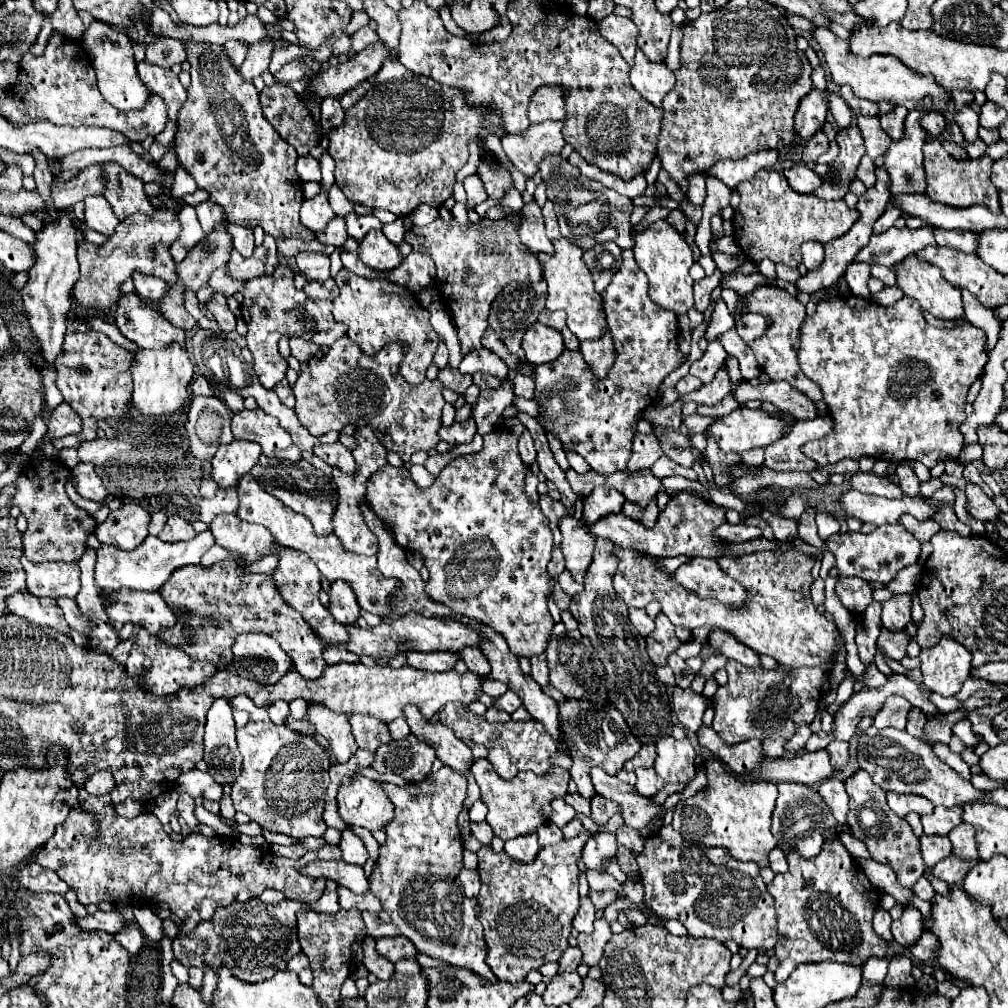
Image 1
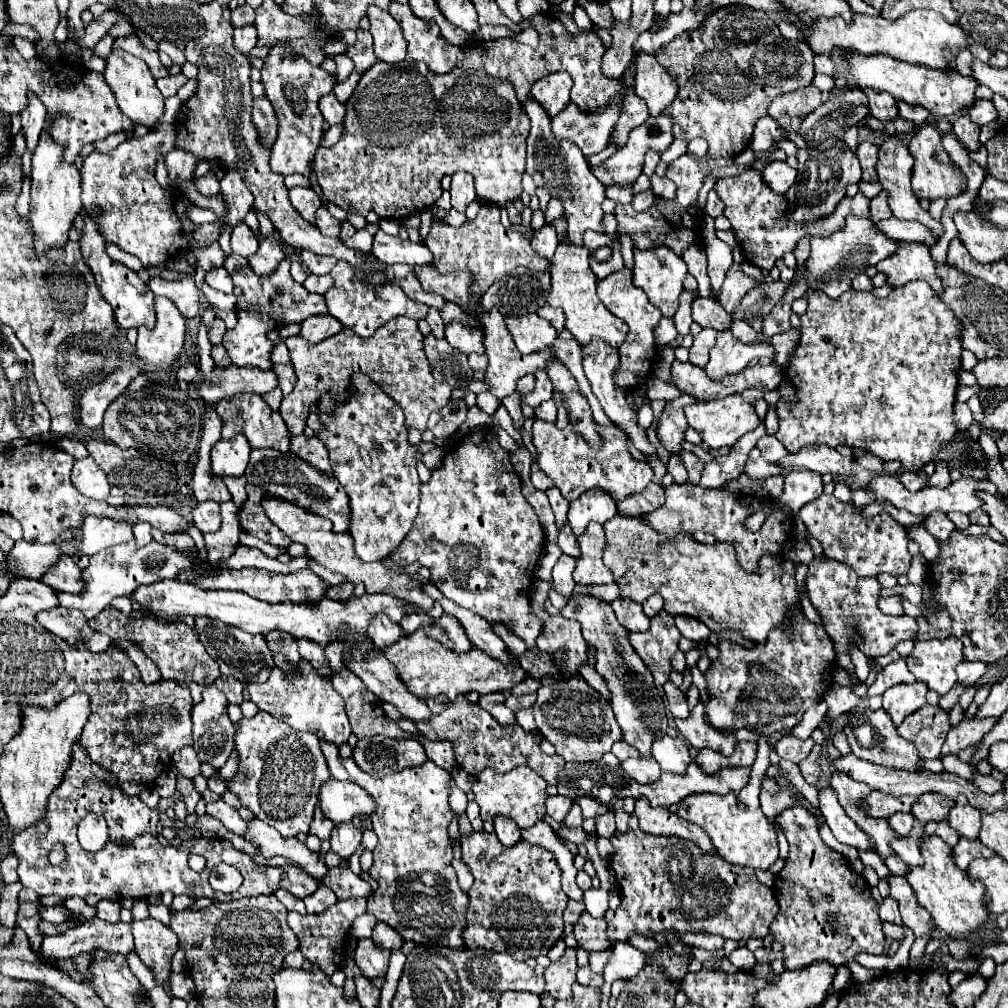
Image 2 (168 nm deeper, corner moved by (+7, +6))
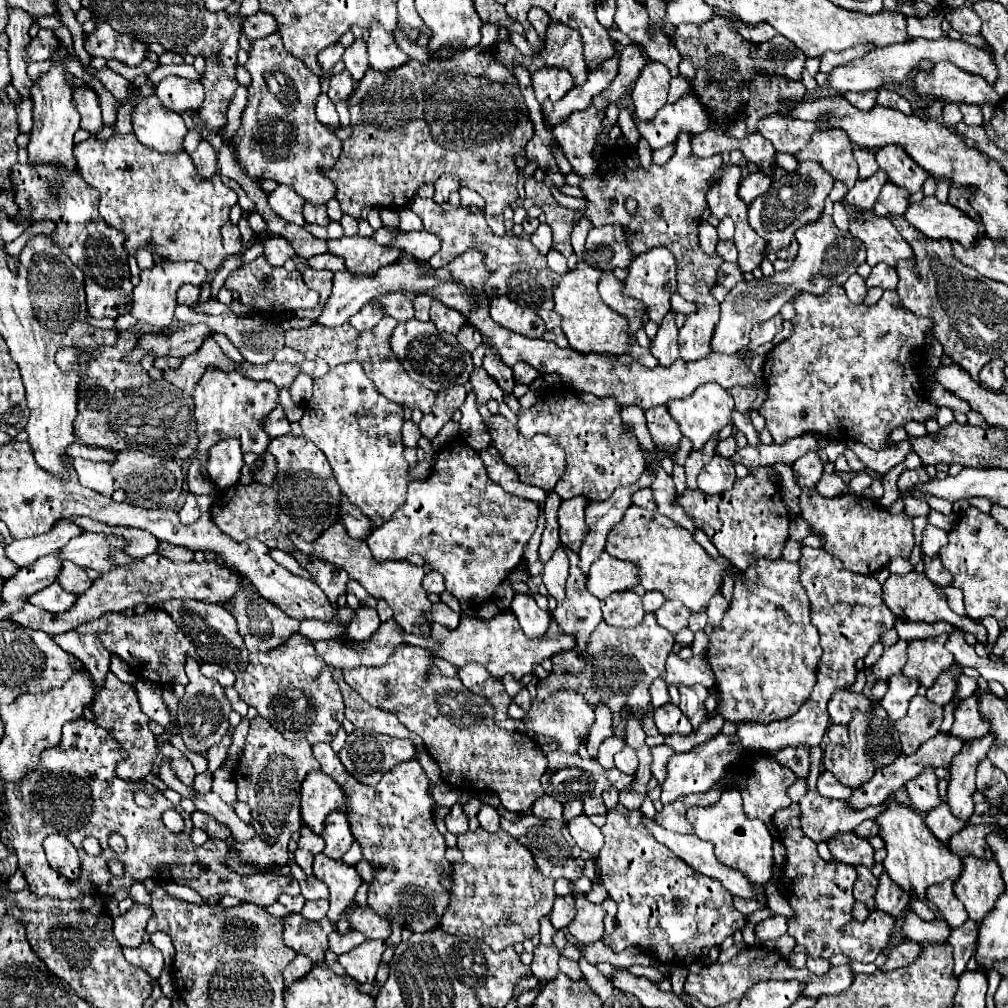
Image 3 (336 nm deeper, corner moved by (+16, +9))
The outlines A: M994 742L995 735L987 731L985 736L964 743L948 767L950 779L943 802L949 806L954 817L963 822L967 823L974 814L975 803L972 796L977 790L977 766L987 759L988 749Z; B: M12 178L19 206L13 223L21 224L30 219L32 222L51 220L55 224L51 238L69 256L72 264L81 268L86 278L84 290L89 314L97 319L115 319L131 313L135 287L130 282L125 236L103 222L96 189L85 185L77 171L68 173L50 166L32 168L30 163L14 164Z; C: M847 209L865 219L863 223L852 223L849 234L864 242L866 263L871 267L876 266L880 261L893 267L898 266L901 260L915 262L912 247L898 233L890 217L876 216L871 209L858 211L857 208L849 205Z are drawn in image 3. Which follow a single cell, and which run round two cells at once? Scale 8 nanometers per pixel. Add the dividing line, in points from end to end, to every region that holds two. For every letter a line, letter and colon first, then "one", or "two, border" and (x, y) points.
A: one
B: one
C: one

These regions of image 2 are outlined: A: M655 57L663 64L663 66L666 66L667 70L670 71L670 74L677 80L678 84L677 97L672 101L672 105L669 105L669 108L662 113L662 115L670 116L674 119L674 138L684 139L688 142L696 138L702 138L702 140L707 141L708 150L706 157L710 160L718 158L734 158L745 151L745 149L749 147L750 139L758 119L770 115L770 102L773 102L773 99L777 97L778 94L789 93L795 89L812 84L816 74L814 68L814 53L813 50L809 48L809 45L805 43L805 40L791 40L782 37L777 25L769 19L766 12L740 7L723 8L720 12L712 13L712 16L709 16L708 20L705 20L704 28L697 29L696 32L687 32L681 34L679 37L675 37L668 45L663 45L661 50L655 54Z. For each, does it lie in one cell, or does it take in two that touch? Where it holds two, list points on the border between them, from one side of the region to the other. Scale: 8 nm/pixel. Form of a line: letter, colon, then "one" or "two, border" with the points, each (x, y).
A: one

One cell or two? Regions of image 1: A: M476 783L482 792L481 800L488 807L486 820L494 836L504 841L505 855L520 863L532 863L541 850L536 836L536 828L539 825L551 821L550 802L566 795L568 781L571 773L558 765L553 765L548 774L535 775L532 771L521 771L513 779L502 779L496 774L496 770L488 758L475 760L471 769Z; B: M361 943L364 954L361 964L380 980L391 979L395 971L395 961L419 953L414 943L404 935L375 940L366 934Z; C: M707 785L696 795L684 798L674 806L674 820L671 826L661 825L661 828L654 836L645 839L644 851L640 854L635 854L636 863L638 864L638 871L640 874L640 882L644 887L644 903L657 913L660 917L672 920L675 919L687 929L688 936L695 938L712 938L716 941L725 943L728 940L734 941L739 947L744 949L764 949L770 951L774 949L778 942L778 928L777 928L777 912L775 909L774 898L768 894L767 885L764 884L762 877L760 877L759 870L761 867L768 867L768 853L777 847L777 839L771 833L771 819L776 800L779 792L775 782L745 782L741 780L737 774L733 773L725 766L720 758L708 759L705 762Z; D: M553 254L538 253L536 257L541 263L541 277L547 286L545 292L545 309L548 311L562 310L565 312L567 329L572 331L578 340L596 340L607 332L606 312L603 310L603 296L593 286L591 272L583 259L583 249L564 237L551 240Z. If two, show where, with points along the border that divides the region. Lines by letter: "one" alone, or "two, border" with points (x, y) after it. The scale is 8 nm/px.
A: two, border (535, 832), (520, 834), (504, 842)
B: two, border (375, 940), (375, 948), (383, 956), (394, 962)
C: two, border (671, 825), (685, 840), (707, 846), (723, 846), (734, 857), (754, 861), (760, 868)
D: one

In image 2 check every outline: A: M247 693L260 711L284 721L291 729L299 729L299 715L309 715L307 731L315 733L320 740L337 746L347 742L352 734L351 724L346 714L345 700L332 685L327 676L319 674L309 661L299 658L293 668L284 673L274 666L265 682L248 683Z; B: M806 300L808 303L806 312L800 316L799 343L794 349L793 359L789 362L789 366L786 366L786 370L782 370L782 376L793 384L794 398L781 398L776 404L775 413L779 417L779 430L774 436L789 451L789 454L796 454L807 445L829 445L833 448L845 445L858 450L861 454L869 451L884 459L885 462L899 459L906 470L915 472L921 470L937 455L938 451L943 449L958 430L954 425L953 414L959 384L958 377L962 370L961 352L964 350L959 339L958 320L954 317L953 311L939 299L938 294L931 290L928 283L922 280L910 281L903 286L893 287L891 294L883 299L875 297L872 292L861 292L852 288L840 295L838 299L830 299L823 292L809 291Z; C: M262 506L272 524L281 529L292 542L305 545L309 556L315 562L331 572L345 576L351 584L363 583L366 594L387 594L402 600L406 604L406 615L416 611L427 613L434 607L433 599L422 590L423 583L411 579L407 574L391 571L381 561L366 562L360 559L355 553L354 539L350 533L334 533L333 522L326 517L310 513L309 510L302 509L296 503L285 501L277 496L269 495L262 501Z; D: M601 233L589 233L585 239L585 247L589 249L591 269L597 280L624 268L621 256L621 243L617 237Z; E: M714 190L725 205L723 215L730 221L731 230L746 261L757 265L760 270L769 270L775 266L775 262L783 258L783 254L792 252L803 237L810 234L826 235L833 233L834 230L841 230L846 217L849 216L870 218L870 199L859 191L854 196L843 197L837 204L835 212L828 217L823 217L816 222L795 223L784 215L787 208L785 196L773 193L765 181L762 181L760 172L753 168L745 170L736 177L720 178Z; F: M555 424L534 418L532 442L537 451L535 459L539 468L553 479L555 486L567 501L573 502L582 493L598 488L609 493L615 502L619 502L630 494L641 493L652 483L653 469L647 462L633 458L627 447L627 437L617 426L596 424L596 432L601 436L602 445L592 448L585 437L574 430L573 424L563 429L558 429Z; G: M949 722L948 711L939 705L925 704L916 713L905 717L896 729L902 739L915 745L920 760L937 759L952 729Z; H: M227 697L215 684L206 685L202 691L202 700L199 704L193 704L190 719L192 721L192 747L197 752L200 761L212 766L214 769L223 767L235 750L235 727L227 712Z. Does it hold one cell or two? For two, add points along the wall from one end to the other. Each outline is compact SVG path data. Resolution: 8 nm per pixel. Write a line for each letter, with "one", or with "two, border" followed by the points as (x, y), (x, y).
A: one
B: one
C: one
D: one
E: one
F: one
G: one
H: one

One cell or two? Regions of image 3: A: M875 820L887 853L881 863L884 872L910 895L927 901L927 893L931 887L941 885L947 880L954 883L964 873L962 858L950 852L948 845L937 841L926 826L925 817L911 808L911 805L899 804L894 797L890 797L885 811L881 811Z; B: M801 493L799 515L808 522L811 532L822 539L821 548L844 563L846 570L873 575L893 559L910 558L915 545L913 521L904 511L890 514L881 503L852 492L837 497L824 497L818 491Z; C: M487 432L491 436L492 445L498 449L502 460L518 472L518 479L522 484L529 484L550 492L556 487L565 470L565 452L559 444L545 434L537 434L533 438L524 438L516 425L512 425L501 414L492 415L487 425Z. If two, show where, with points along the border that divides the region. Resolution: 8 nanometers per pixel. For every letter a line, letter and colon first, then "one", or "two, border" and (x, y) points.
A: one
B: one
C: one

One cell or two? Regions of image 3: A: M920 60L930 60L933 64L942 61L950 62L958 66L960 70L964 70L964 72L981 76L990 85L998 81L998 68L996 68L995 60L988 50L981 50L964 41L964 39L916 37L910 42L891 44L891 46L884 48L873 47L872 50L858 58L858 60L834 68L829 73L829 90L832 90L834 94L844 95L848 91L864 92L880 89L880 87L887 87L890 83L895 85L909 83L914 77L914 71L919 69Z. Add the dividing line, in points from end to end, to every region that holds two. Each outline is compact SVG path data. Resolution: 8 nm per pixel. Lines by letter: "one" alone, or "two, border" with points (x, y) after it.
A: one

